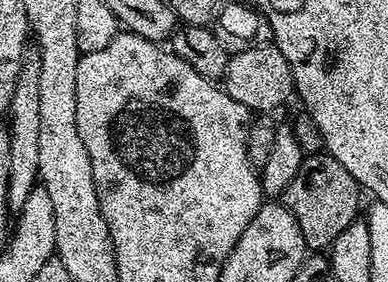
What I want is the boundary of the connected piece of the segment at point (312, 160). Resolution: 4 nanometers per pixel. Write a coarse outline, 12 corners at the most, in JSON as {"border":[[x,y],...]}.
{"border":[[322,151],[283,203],[305,248],[325,251],[358,220],[362,186]]}

